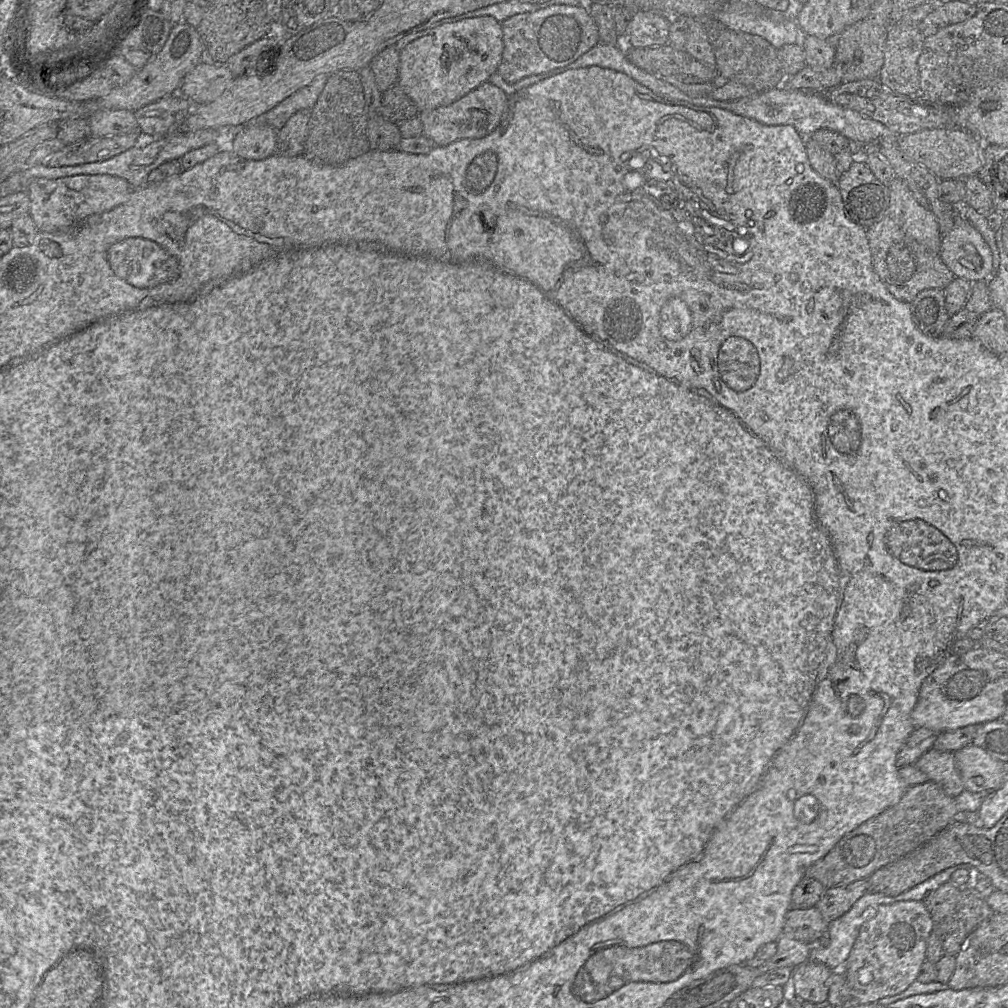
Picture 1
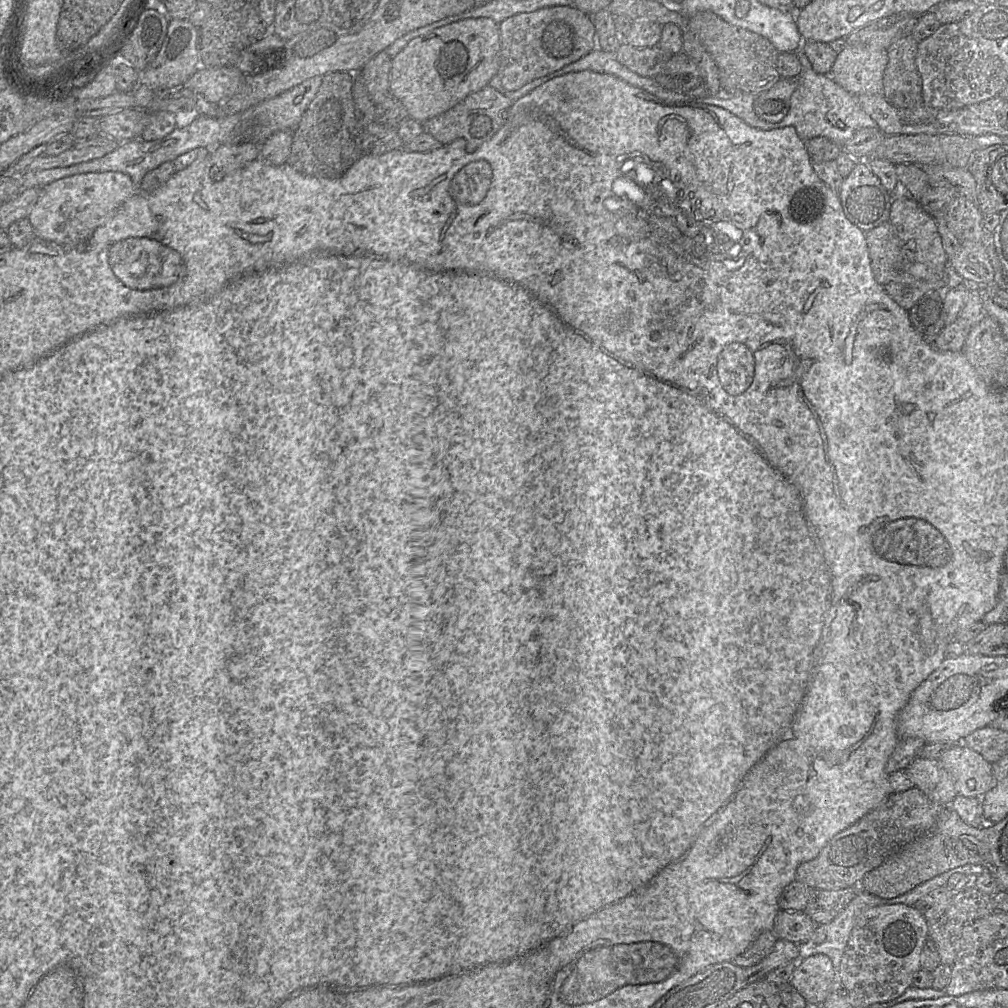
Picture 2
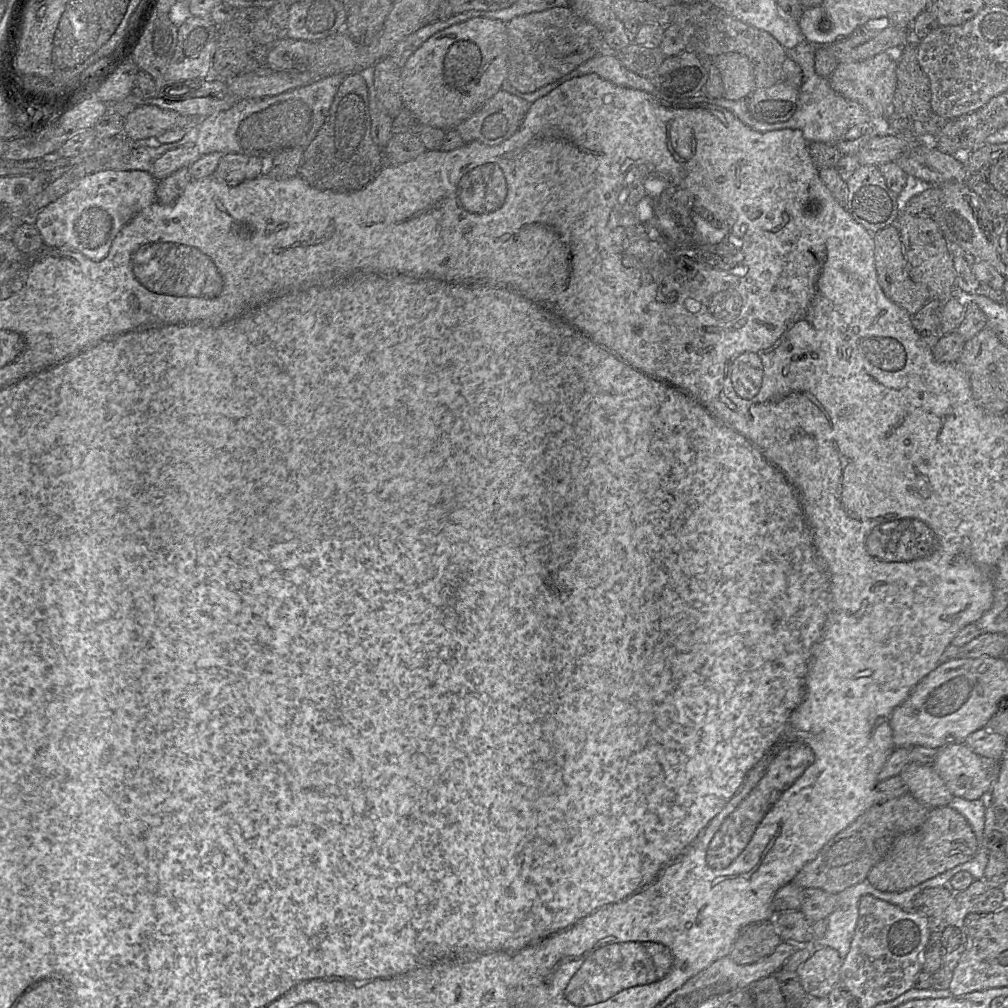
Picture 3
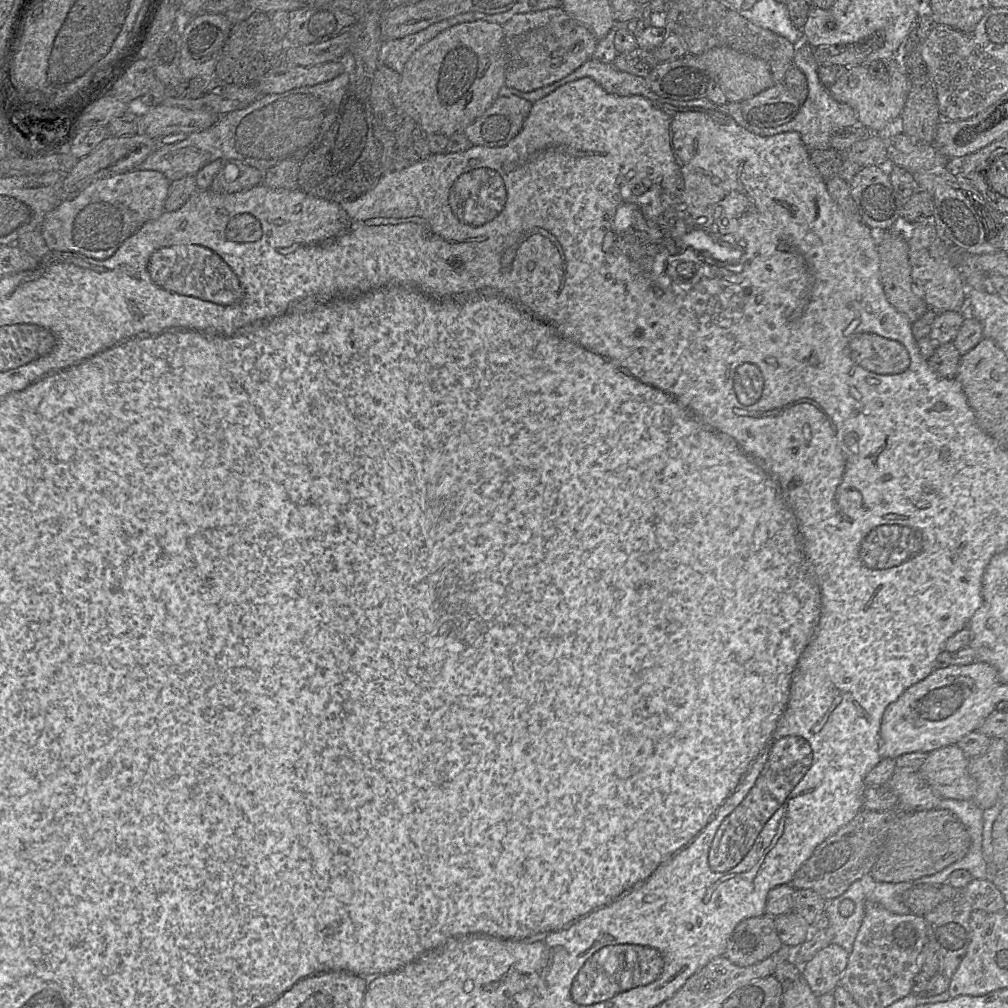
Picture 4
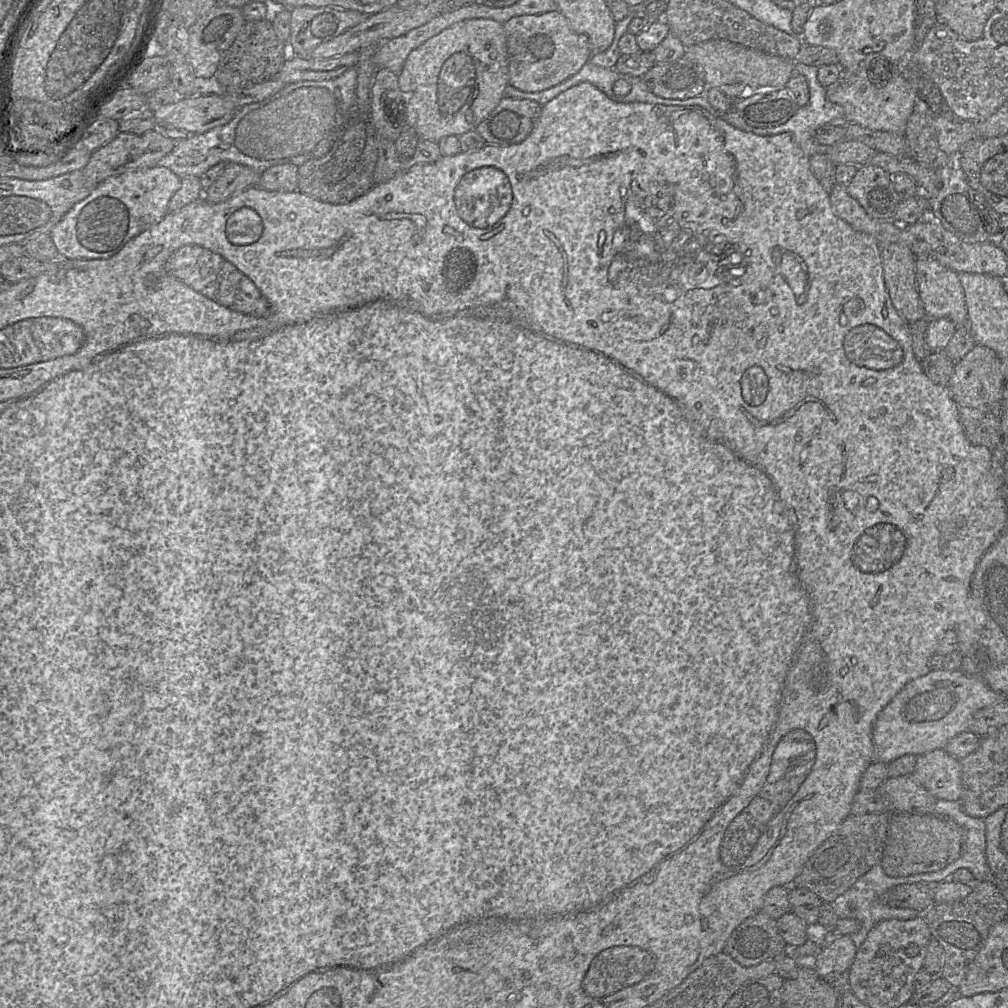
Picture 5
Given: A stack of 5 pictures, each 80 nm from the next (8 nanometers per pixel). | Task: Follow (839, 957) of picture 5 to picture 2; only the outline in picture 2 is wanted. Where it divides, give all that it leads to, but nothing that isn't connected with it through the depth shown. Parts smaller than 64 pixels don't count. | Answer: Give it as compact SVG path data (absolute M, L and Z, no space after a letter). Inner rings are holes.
M810 955L797 962L789 982L807 1003L822 1005L837 983L837 969L828 956Z

